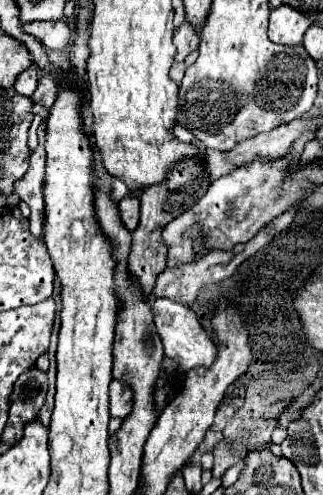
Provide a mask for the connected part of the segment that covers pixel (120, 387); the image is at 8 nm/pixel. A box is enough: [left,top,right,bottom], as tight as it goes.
[109,379,133,417]

